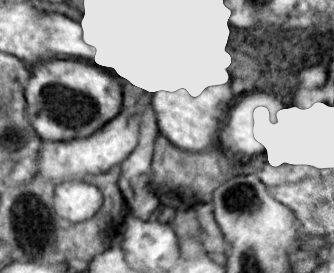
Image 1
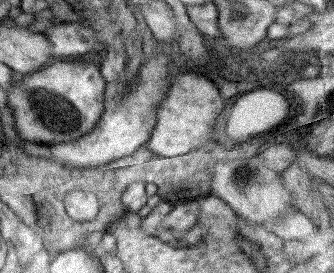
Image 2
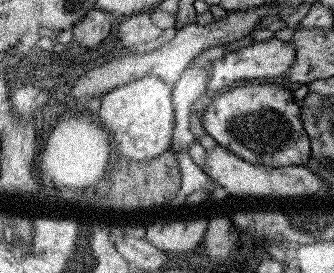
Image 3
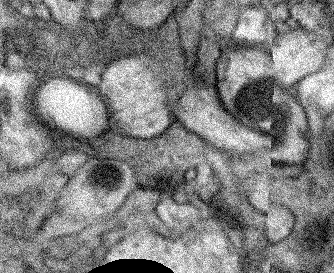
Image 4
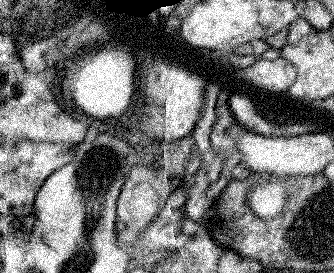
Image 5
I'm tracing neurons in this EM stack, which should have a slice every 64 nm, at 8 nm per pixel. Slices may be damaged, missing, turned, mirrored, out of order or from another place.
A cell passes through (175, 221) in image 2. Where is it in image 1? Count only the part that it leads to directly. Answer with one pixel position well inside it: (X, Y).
(150, 247)

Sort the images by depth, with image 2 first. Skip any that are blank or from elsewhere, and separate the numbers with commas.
2, 4, 1, 3, 5

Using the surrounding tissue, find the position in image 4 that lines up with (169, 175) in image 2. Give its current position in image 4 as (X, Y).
(174, 162)

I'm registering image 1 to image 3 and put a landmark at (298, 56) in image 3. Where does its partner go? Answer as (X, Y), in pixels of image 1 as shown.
(24, 26)

